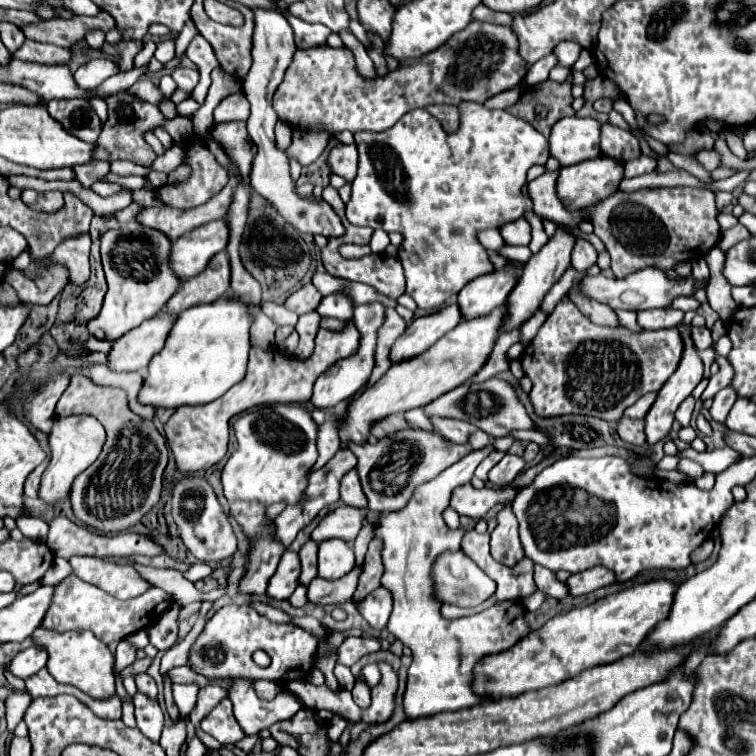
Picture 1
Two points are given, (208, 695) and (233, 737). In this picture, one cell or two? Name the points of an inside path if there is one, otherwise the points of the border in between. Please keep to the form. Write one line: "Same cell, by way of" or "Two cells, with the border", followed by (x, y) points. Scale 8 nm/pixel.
Two cells, with the border (201, 727), (202, 720), (220, 702), (229, 697)

